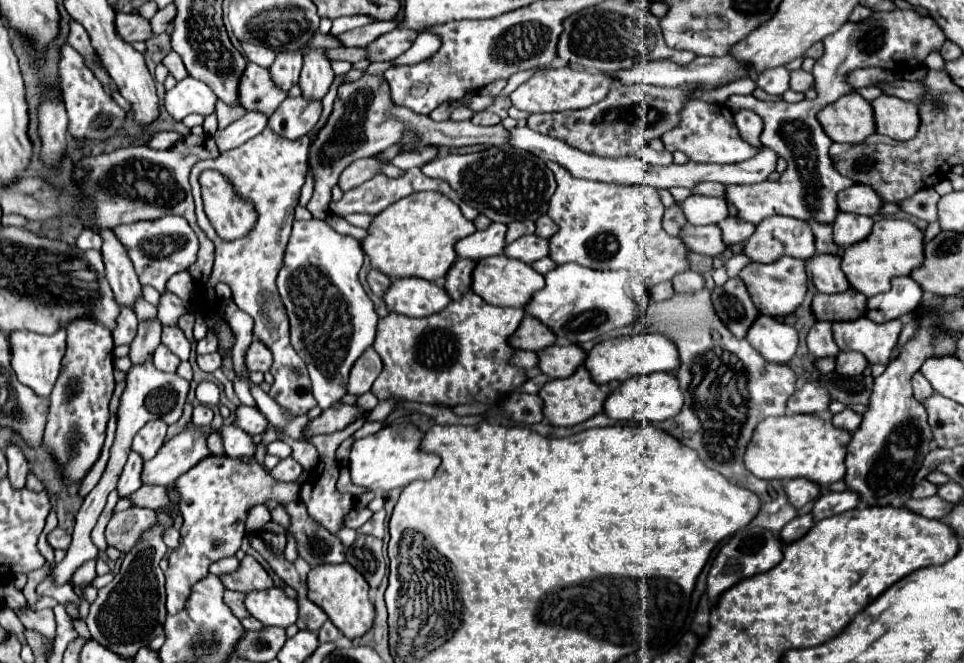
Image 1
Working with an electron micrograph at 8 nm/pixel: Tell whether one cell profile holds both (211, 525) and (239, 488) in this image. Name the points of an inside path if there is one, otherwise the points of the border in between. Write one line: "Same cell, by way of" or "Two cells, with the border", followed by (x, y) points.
Same cell, by way of (221, 521)

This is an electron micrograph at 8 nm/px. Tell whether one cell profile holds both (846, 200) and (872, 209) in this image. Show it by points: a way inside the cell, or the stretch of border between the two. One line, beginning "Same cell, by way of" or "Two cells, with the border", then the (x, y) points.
Same cell, by way of (853, 200)

